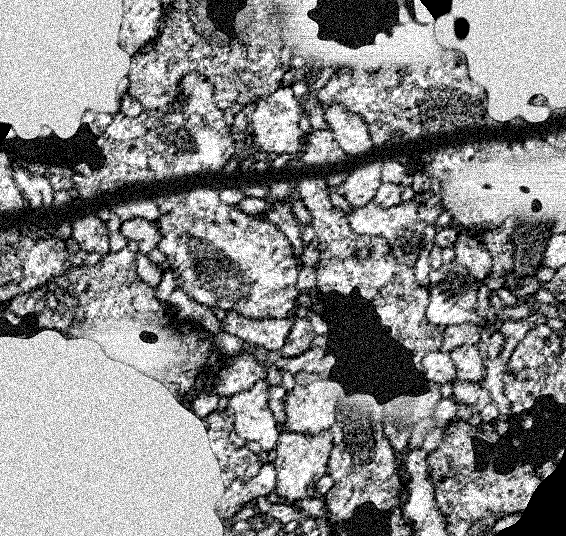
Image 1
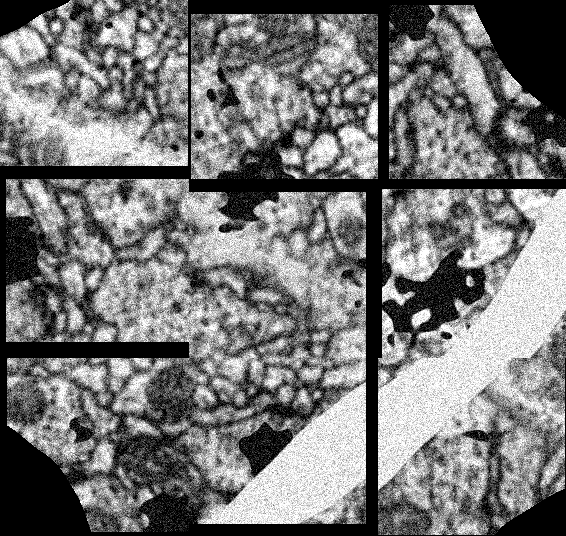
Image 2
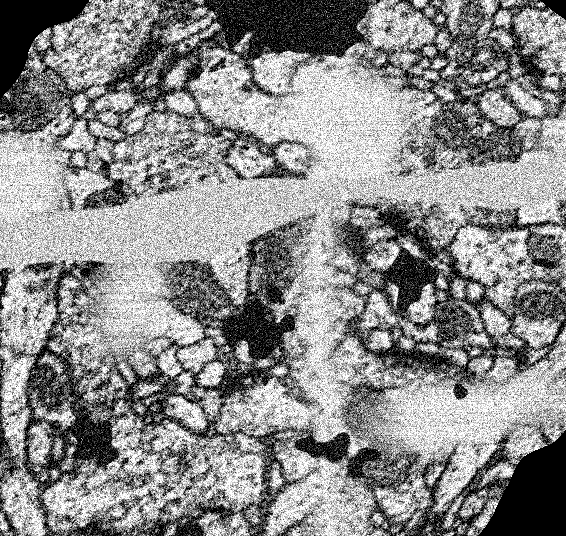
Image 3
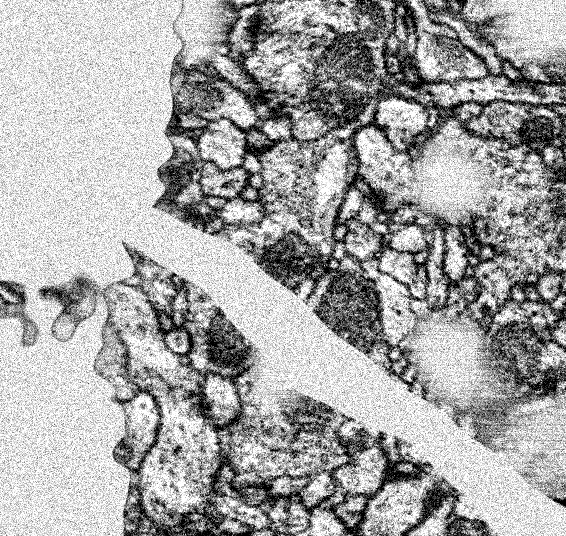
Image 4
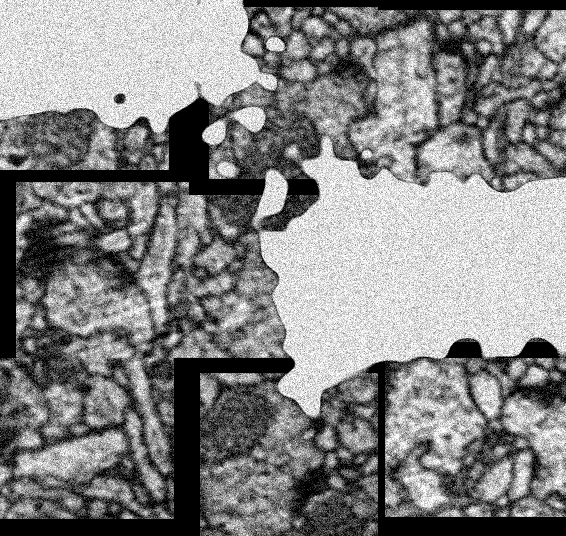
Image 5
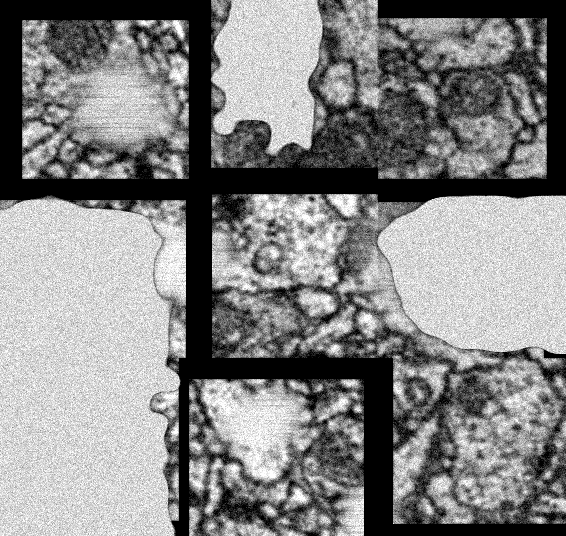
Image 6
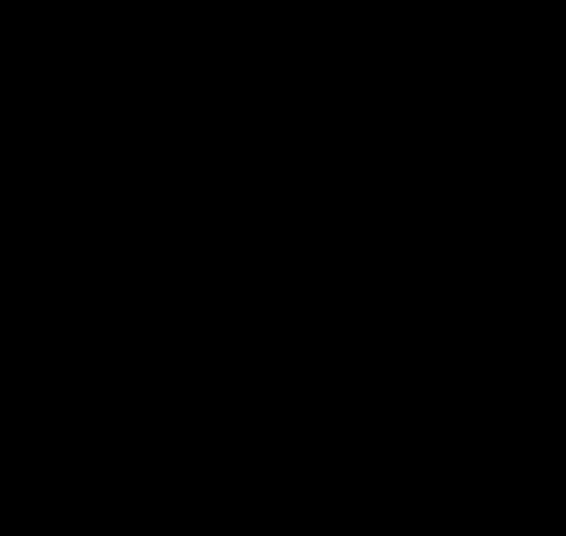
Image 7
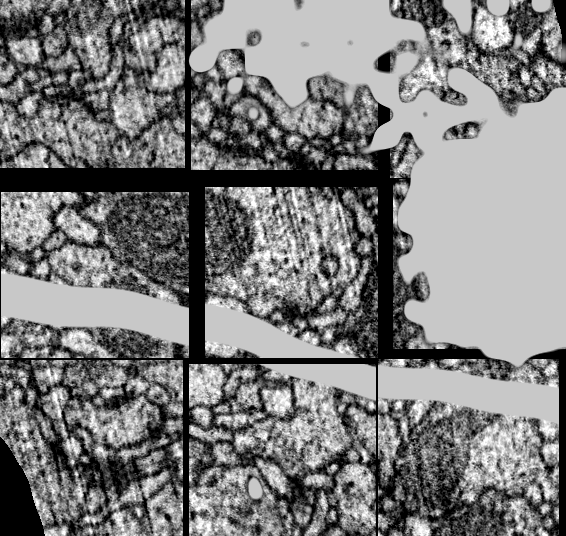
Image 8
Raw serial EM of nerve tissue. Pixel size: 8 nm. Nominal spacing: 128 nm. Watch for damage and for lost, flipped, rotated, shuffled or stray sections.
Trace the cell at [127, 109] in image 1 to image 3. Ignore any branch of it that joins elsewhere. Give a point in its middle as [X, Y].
[433, 475]

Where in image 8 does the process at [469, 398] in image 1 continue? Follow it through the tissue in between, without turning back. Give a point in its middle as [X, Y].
[77, 339]

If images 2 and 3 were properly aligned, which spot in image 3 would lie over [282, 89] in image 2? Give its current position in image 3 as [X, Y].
[449, 218]

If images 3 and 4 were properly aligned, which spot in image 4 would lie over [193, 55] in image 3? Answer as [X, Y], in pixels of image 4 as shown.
[173, 501]

